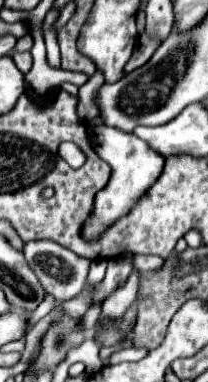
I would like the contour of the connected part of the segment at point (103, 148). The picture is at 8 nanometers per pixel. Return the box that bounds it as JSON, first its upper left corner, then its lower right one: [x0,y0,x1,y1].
[85,120,165,238]

